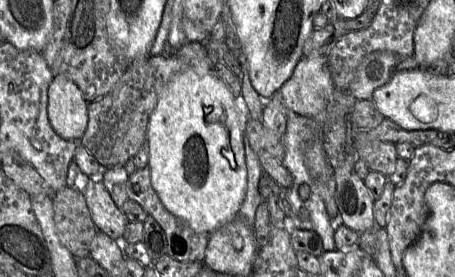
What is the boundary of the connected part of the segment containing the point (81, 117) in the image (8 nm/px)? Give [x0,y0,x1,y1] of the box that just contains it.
[47,74,88,141]

